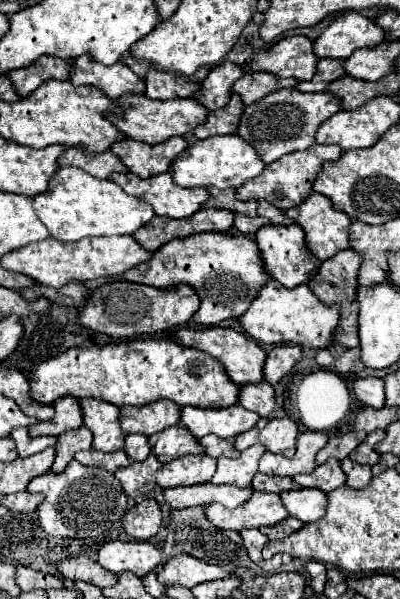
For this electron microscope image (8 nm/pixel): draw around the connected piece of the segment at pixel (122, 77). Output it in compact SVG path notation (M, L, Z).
M87 55L81 59L69 61L71 75L69 81L73 85L93 85L101 89L109 99L117 99L123 93L145 93L145 83L139 79L125 63L117 61L115 65L107 67L103 63L93 63Z

